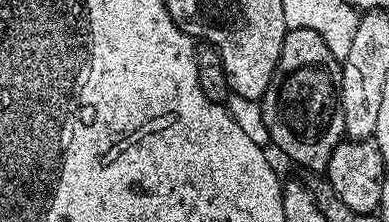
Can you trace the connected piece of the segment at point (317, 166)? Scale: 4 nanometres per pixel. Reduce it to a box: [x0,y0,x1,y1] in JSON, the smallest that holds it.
[263,28,344,174]

